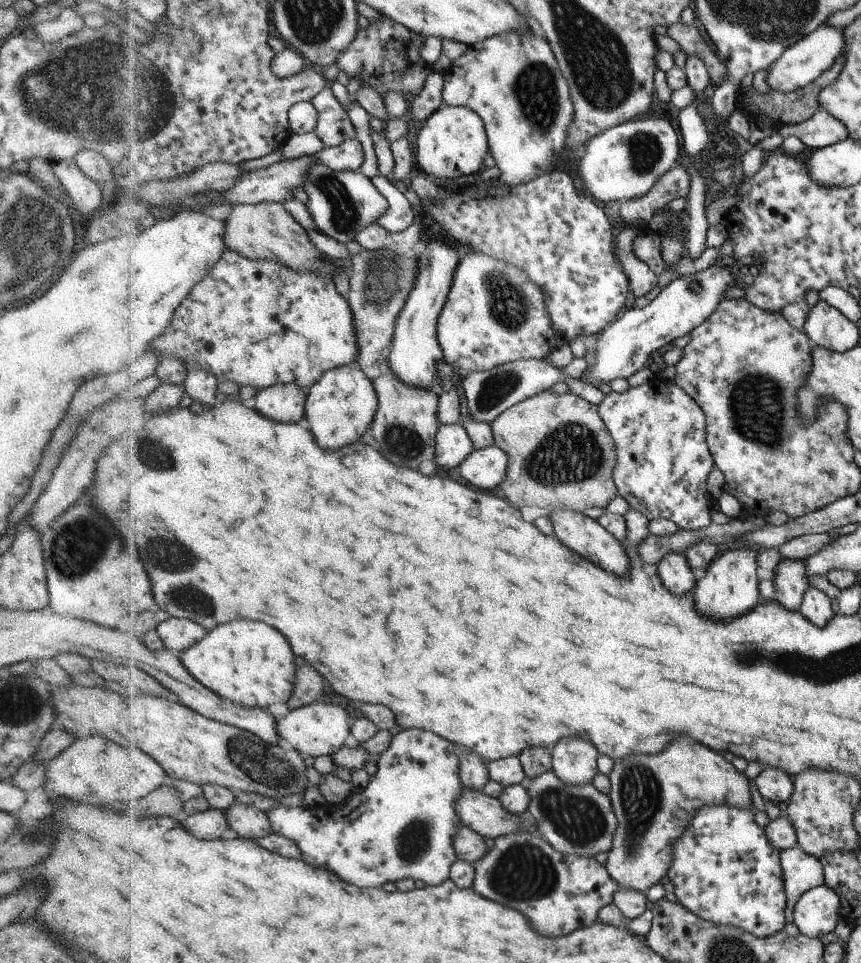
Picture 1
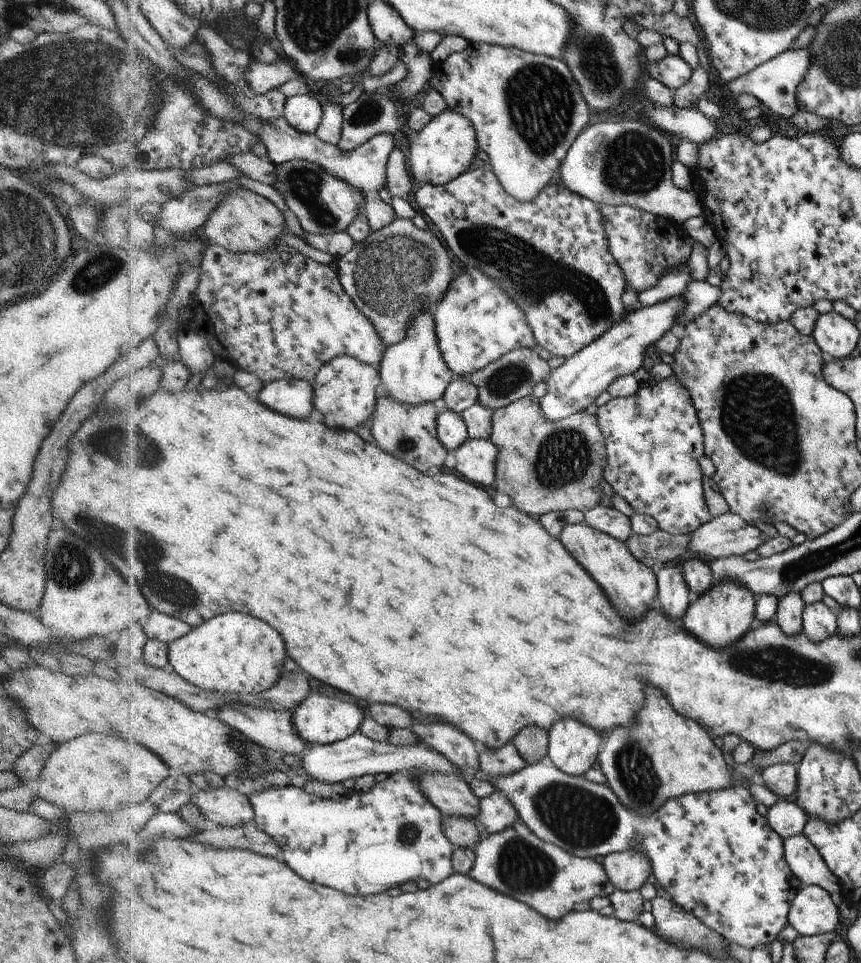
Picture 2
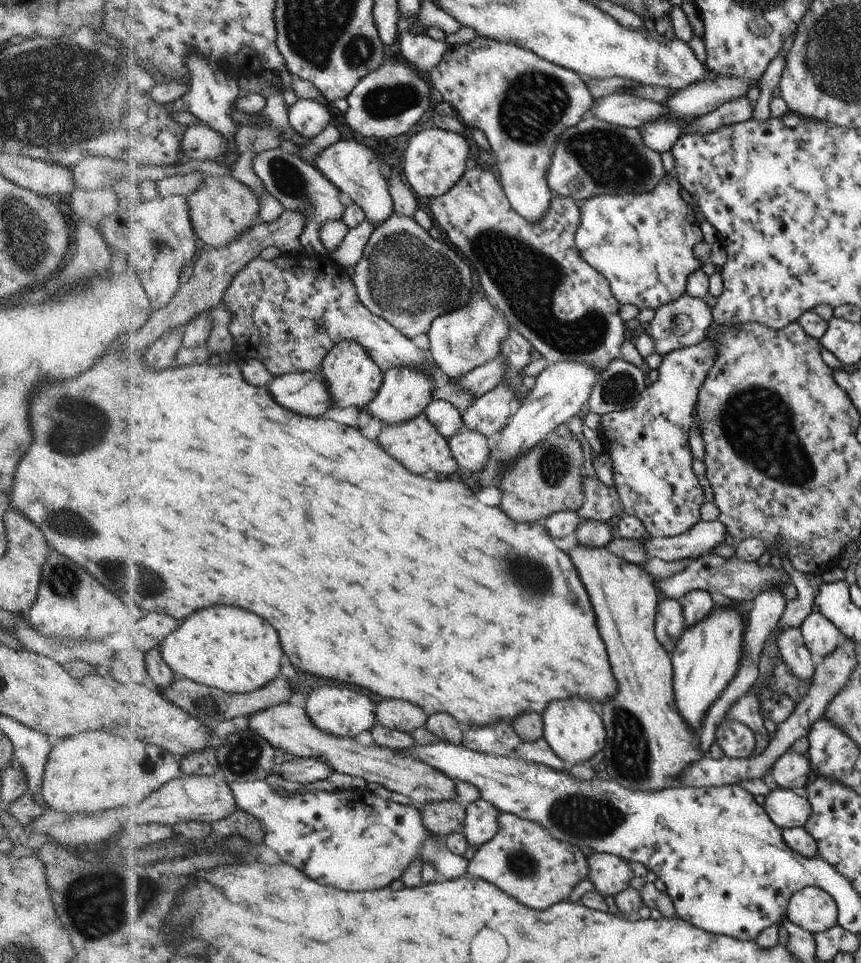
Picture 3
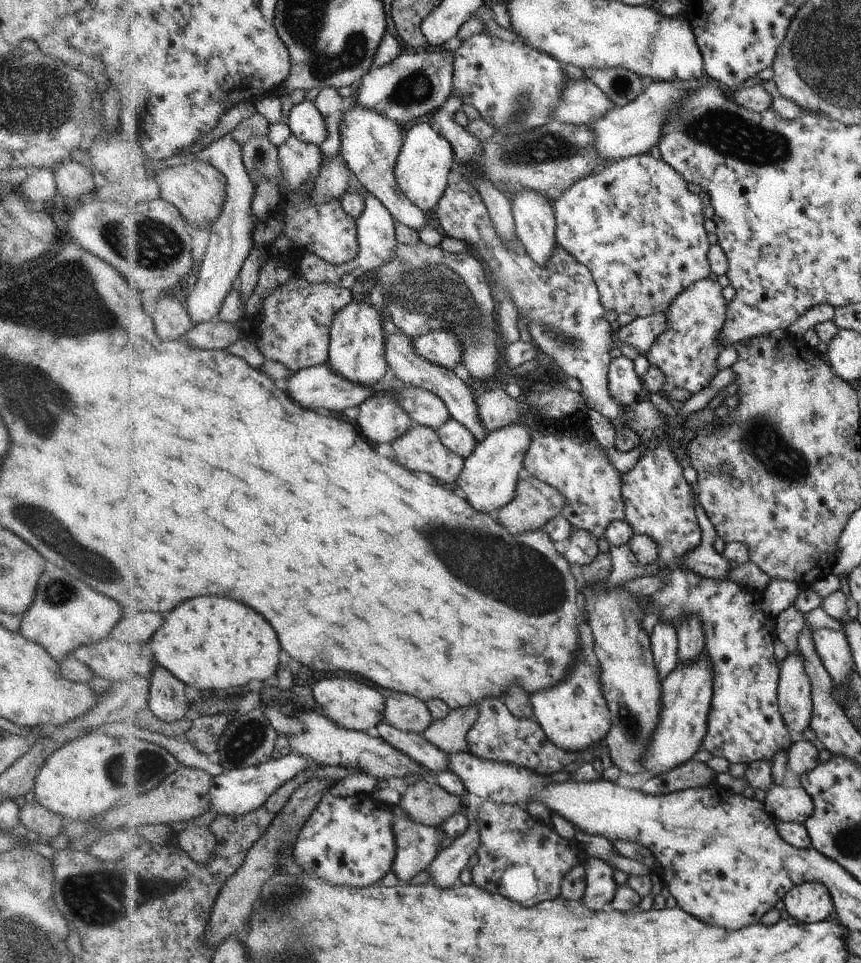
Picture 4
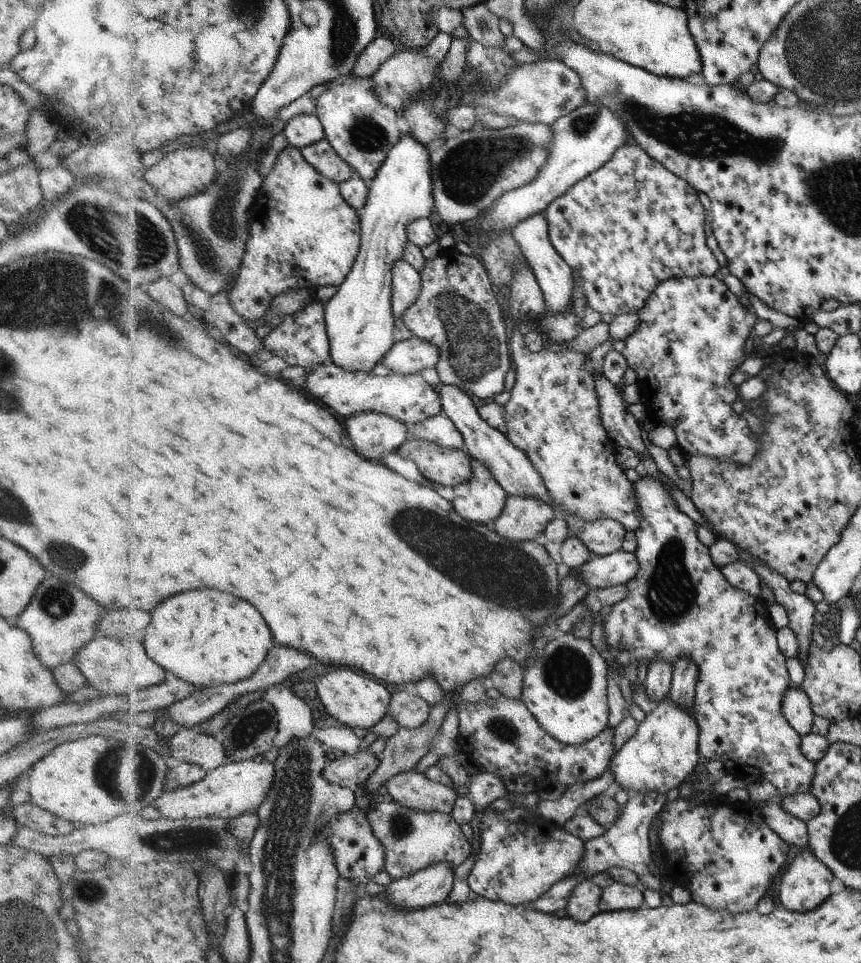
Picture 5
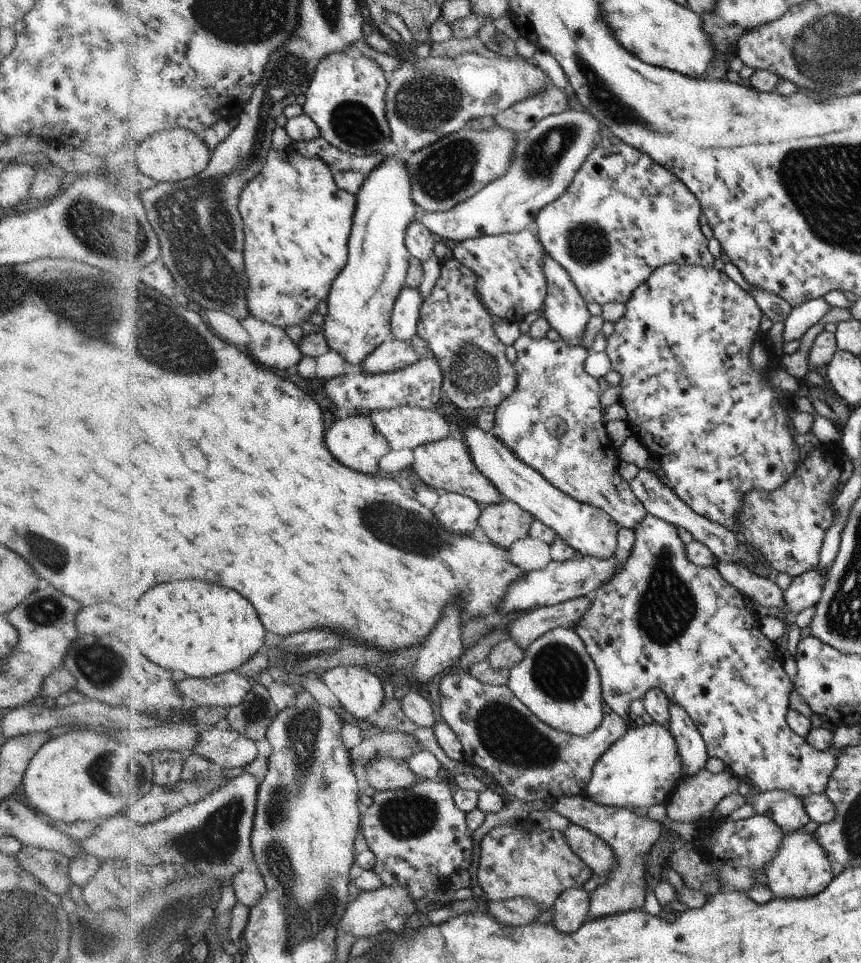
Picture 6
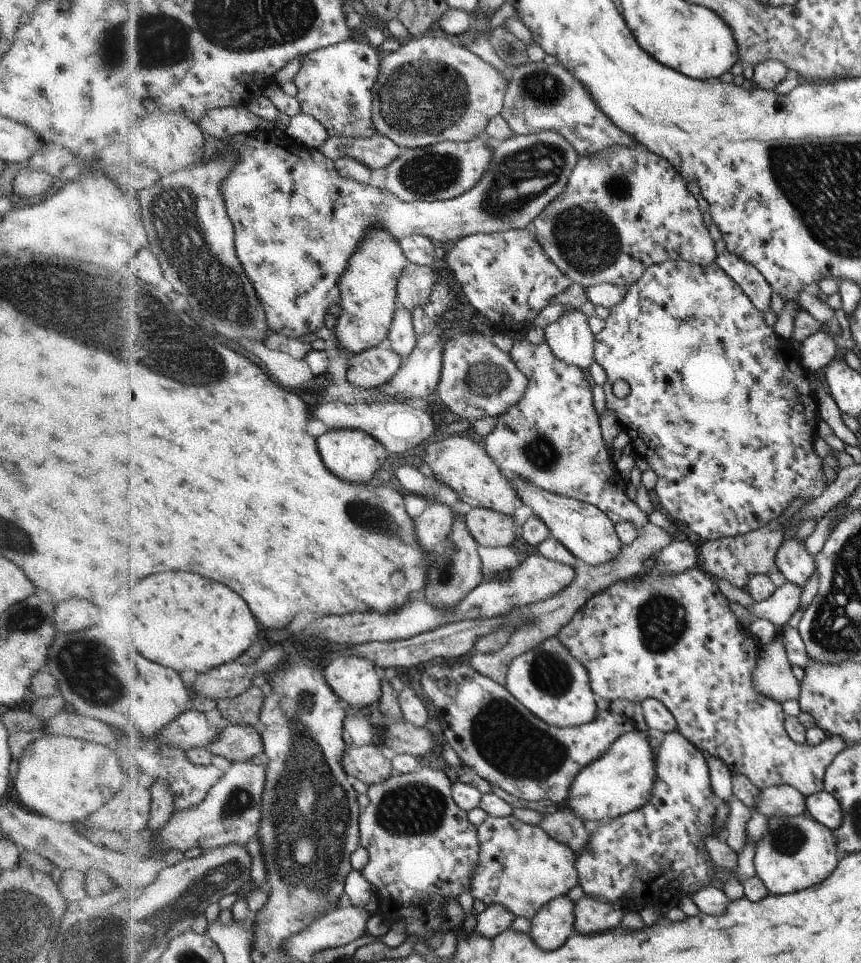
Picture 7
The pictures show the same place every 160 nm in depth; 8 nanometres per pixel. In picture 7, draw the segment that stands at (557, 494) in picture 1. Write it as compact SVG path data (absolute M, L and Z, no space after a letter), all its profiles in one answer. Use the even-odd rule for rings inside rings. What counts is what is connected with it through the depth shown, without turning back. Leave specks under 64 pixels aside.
M466 507L463 516L469 534L480 547L504 547L520 544L514 534L514 517L480 507Z

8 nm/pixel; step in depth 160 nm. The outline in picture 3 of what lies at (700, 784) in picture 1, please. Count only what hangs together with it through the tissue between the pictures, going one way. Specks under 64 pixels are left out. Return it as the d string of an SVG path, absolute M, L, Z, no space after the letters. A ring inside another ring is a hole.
M578 543L570 551L574 566L598 608L598 624L602 624L602 640L610 648L610 664L614 664L614 676L618 676L618 693L610 700L597 705L602 721L606 724L608 743L603 749L599 764L618 784L634 791L659 791L680 786L679 779L686 768L699 761L706 753L700 752L698 732L689 725L685 717L678 714L672 690L672 664L664 648L654 636L654 616L658 592L652 576L640 565L632 564L616 556L606 547L589 547ZM592 852L588 860L588 879L600 896L614 897L630 887L630 880L635 875L625 859L608 853Z

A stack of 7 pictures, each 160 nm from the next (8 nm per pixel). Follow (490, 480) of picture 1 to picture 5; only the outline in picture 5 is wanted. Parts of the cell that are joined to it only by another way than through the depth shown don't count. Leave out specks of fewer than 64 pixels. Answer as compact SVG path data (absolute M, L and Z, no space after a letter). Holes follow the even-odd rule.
M444 413L426 420L418 420L413 424L412 435L410 439L432 442L445 448L464 449L465 440L460 430L453 424Z

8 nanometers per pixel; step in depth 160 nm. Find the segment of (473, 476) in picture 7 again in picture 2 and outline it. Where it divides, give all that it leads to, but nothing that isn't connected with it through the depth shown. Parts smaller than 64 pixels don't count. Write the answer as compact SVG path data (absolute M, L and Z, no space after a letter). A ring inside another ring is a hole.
M390 395L380 397L376 402L376 410L372 416L372 433L374 440L380 448L386 448L386 452L398 456L398 458L410 458L406 464L416 466L418 470L426 472L428 468L440 468L448 451L442 446L437 436L438 410L434 402L420 403L419 405L407 405L396 400Z

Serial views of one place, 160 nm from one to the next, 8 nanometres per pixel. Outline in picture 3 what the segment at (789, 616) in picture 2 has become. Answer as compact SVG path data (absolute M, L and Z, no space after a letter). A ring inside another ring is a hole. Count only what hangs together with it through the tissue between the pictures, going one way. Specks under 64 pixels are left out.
M801 628L780 630L775 638L775 646L779 649L778 656L798 678L810 682L816 669L812 665L811 652L806 648Z

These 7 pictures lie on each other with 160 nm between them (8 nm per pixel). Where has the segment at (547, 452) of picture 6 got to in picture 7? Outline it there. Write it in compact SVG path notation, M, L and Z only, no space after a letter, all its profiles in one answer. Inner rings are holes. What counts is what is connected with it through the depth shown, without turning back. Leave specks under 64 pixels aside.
M525 338L515 342L510 350L510 356L513 357L517 368L529 378L529 386L521 402L511 408L510 412L497 418L494 430L484 440L486 453L500 466L508 478L520 476L522 480L532 482L532 486L552 492L556 496L574 498L592 504L601 509L615 526L616 522L622 523L628 520L638 530L645 528L646 524L649 524L649 516L640 510L636 502L632 502L626 496L628 482L624 482L620 474L616 472L610 452L602 440L600 418L596 416L596 410L592 404L592 386L588 384L584 370L558 360L546 342L530 344Z

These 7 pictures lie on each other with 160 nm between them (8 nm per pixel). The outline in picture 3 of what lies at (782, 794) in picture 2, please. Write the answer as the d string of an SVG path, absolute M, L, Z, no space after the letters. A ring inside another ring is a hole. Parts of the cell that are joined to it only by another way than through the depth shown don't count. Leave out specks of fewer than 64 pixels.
M788 751L776 760L769 776L774 786L803 792L813 772L806 755Z

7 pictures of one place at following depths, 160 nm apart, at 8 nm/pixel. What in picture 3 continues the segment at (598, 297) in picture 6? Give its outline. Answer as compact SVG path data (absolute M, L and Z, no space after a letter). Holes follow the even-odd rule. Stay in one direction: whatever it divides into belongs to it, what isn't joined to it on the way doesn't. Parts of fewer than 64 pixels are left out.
M672 174L647 193L598 195L579 202L581 226L576 245L584 259L609 280L622 304L656 311L685 295L689 276L702 268L702 261L692 254L702 232L685 198L681 182Z

